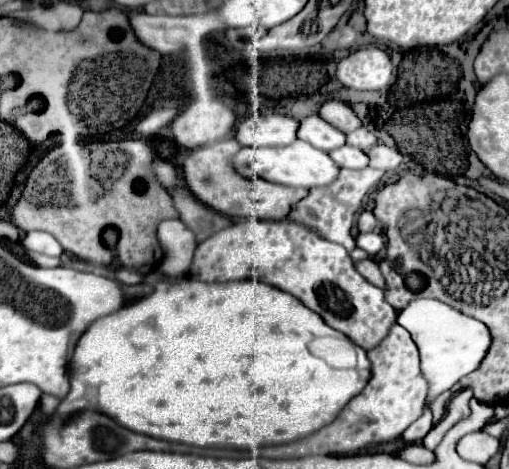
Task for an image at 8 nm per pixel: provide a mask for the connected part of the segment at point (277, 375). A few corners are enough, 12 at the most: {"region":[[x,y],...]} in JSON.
{"region":[[150,274],[56,418],[190,446],[320,430],[366,352],[278,288]]}

